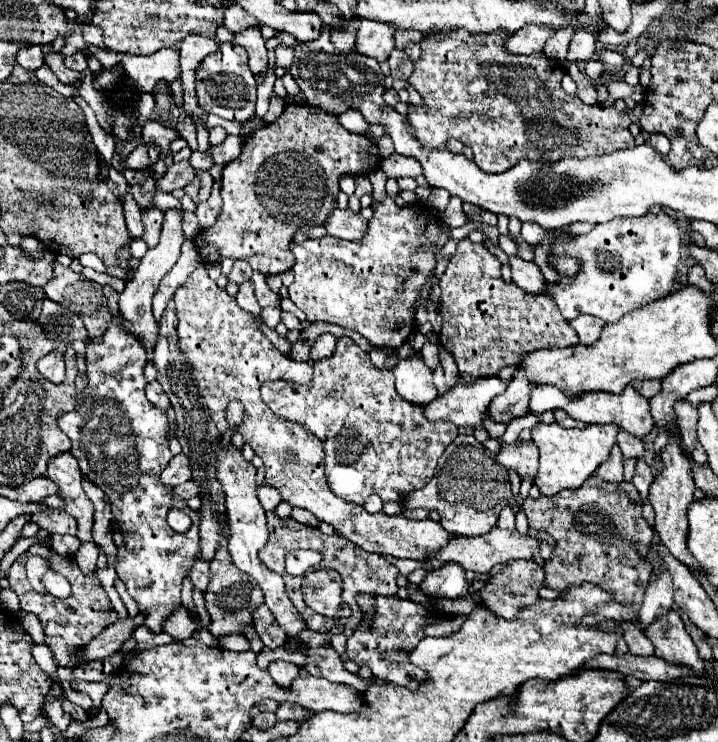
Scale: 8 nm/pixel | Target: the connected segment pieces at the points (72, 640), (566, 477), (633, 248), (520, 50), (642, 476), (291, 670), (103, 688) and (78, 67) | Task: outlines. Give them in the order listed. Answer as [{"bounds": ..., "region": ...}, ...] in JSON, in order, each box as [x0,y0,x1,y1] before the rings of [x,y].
[{"bounds":[15,545,118,667],"region":[[[32,545],[28,551],[20,555],[23,560],[15,561],[15,566],[25,566],[26,560],[32,555],[44,557],[50,565],[52,571],[62,573],[70,585],[72,585],[72,597],[68,599],[56,599],[54,595],[48,593],[36,593],[34,589],[28,591],[28,595],[18,597],[20,599],[20,609],[26,613],[34,613],[40,623],[44,625],[44,645],[48,645],[54,653],[54,661],[58,667],[78,667],[76,659],[72,661],[72,651],[80,651],[80,647],[84,647],[84,643],[88,643],[88,639],[94,639],[96,635],[100,635],[100,631],[104,631],[104,627],[116,623],[118,613],[114,611],[108,595],[104,593],[96,573],[84,575],[80,571],[80,567],[74,561],[74,555],[58,555],[54,549],[50,547],[40,547],[40,545]]]},{"bounds":[532,423,618,497],"region":[[[538,423],[532,429],[532,441],[540,451],[540,467],[534,479],[534,485],[542,495],[554,497],[562,489],[578,489],[610,455],[612,445],[616,443],[618,427],[616,425],[588,425],[584,429],[560,429],[556,423],[546,425]]]},{"bounds":[544,211,682,323],"region":[[[664,211],[612,219],[610,223],[596,225],[588,235],[552,245],[554,255],[570,255],[582,261],[582,267],[574,279],[560,275],[560,285],[548,285],[544,295],[552,295],[562,317],[568,321],[586,313],[614,323],[628,311],[664,299],[674,289],[682,247],[680,229]]]},{"bounds":[506,25,554,55],"region":[[[528,25],[522,27],[518,33],[510,35],[506,39],[506,51],[510,51],[512,55],[532,55],[532,53],[540,53],[542,45],[546,43],[546,39],[550,39],[554,35],[554,31],[548,27],[536,27],[536,25]]]},{"bounds":[632,459,654,503],"region":[[[640,459],[640,461],[636,463],[636,473],[634,473],[632,483],[634,483],[634,487],[638,489],[640,499],[642,499],[644,503],[646,503],[646,499],[648,499],[648,487],[650,487],[652,479],[654,479],[654,471],[652,471],[652,467],[650,467],[644,459]]]},{"bounds":[268,661,300,687],"region":[[[276,661],[276,663],[270,663],[268,667],[268,673],[280,687],[290,687],[292,679],[298,677],[298,671],[300,669],[294,663],[286,663],[286,661]]]},{"bounds":[71,680,109,718],"region":[[[73,680],[71,687],[75,691],[83,692],[89,695],[89,697],[92,699],[94,707],[94,713],[92,713],[90,718],[95,718],[100,711],[102,699],[109,687],[108,684],[104,682],[94,683],[86,681],[78,681],[78,683],[74,683]]]},{"bounds":[64,53,88,71],"region":[[[76,53],[76,55],[72,55],[72,57],[66,57],[64,63],[66,63],[66,67],[70,67],[72,71],[86,71],[86,67],[88,67],[86,55],[82,55],[82,53]]]}]

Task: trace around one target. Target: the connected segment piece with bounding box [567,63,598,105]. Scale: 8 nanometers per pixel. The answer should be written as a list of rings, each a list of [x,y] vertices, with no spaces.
[[[575,63],[567,64],[567,74],[573,79],[577,85],[576,95],[587,105],[596,104],[597,91],[592,84],[592,81],[588,81],[587,76],[582,73]]]

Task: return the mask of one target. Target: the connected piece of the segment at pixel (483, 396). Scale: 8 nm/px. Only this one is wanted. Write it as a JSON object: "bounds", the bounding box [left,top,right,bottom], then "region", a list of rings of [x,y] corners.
{"bounds":[424,377,506,427],"region":[[[478,377],[470,385],[454,385],[446,395],[424,407],[424,417],[430,421],[452,421],[458,427],[482,425],[490,401],[506,389],[498,377]]]}

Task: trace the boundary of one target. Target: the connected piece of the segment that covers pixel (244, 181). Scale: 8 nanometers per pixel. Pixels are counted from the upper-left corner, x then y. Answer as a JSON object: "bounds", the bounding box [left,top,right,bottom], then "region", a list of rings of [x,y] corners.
{"bounds":[194,103,380,277],"region":[[[298,103],[286,105],[284,113],[282,113],[274,123],[264,125],[264,127],[258,129],[252,137],[248,137],[248,139],[244,141],[242,155],[240,155],[236,161],[232,161],[232,163],[228,163],[228,165],[224,167],[224,173],[222,173],[222,201],[224,201],[222,211],[220,211],[220,215],[218,215],[218,219],[216,219],[216,223],[214,223],[212,227],[200,231],[200,233],[194,237],[194,245],[196,245],[196,251],[198,251],[200,259],[202,259],[204,263],[221,263],[225,258],[232,258],[234,260],[244,259],[244,261],[250,263],[250,267],[252,267],[254,271],[260,271],[260,273],[266,275],[266,277],[268,277],[268,275],[278,275],[278,273],[284,273],[284,271],[292,269],[292,265],[294,265],[294,255],[292,255],[292,251],[288,251],[288,249],[290,249],[290,241],[292,241],[294,231],[296,231],[302,223],[308,223],[308,219],[318,219],[318,225],[324,223],[324,219],[330,215],[330,211],[336,209],[338,181],[340,181],[342,175],[368,175],[370,171],[374,171],[374,169],[378,167],[378,163],[380,163],[378,147],[376,147],[368,137],[346,131],[346,129],[338,123],[338,117],[336,117],[336,115],[324,113],[322,109],[320,109],[320,111],[318,111],[318,109],[312,109],[310,105],[298,105]]]}

